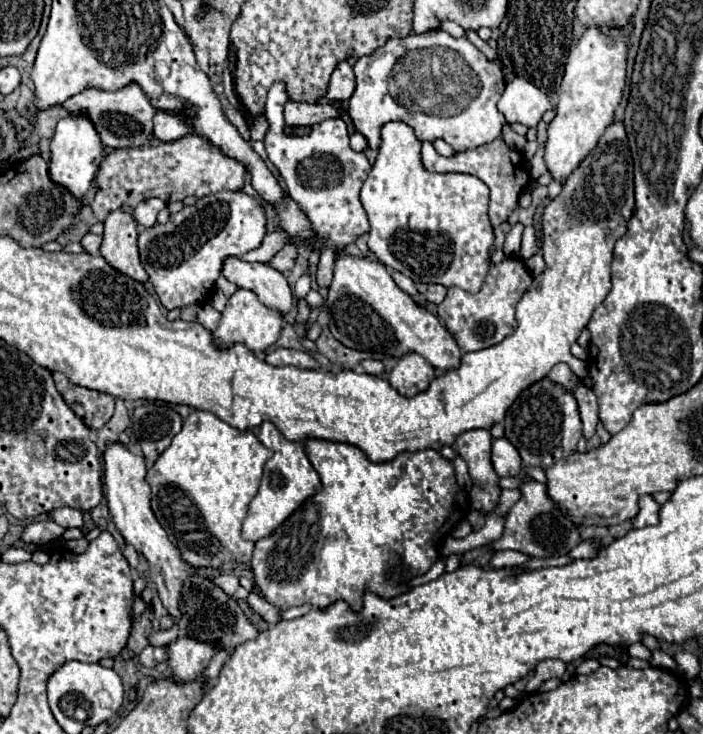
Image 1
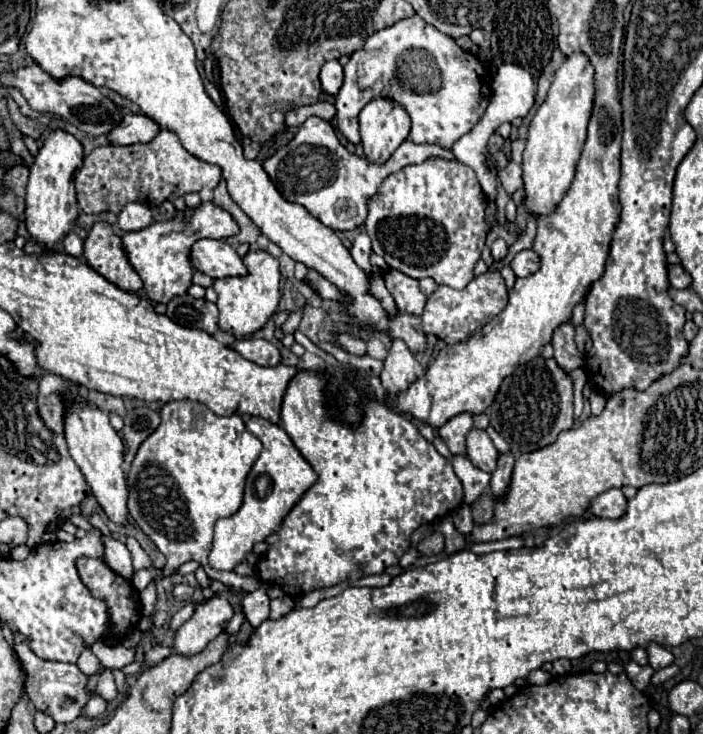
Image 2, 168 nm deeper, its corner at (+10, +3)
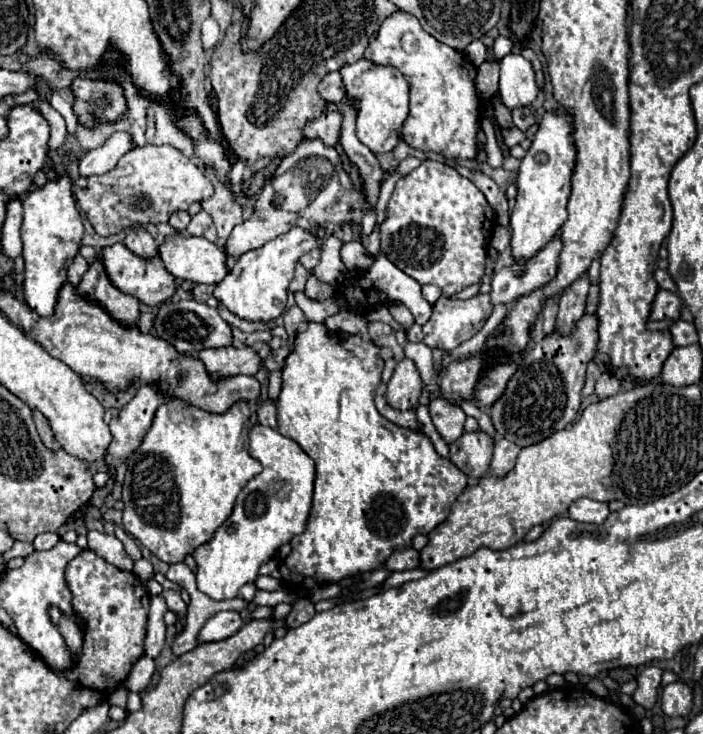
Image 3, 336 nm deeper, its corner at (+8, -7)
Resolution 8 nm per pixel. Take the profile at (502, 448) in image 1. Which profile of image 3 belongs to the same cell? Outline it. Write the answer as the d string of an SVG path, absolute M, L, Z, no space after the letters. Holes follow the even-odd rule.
M483 430L463 432L449 444L449 460L469 478L469 484L485 476L493 458L493 436Z

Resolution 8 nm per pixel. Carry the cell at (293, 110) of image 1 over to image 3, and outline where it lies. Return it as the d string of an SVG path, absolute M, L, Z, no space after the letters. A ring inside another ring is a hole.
M325 112L319 120L313 120L311 124L307 124L305 128L305 136L307 138L321 138L325 146L335 146L339 142L339 134L341 134L341 112Z

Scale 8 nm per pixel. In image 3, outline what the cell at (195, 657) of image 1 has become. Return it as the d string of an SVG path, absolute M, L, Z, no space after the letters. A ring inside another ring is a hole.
M233 610L219 612L205 622L205 626L199 632L199 642L225 640L233 636L241 626L243 626L243 618L239 616L239 612L233 612Z

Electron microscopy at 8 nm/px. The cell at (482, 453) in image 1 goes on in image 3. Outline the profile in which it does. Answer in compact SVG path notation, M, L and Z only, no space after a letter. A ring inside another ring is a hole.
M433 398L429 402L429 412L431 412L431 420L433 420L437 432L443 436L443 440L447 444L451 444L451 440L457 440L463 434L465 412L451 400Z

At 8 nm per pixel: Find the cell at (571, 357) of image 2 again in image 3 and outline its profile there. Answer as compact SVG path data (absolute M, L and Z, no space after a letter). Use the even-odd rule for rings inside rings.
M585 272L563 290L561 302L559 302L559 314L557 314L557 322L555 322L555 328L561 330L563 334L571 332L571 328L575 326L575 320L579 320L583 316L589 286L591 286L589 274Z

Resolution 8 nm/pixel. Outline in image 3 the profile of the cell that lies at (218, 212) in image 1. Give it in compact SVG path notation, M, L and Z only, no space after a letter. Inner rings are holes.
M111 244L105 246L99 252L99 258L105 266L107 278L111 280L113 286L117 286L121 292L135 296L137 300L141 300L143 304L149 306L159 306L163 300L171 298L175 292L175 278L163 268L163 262L159 260L159 256L155 256L155 260L139 260L139 256L135 256L133 252L129 252L125 248L125 244Z

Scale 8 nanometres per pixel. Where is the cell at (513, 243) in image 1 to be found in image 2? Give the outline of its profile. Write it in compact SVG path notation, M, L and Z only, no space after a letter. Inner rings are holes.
M511 160L505 168L501 168L501 170L497 172L497 178L501 180L501 186L505 188L505 192L507 192L509 196L511 196L515 190L523 188L523 170L521 170L521 166L515 164L513 160Z

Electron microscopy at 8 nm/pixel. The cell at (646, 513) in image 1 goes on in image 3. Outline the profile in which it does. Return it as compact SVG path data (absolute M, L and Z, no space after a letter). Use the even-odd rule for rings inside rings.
M579 498L569 506L569 518L577 522L591 522L591 524L603 524L603 520L609 516L607 504L599 504L589 498Z

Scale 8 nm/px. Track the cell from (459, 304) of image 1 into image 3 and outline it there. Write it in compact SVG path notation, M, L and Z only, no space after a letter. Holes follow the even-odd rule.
M489 294L483 296L473 296L469 300L449 300L447 296L441 296L435 304L433 304L433 314L427 320L427 324L423 324L423 342L431 348L439 348L439 350L453 350L455 346L459 346L463 340L471 338L477 328L489 318L489 314L493 312L493 304L489 300Z

